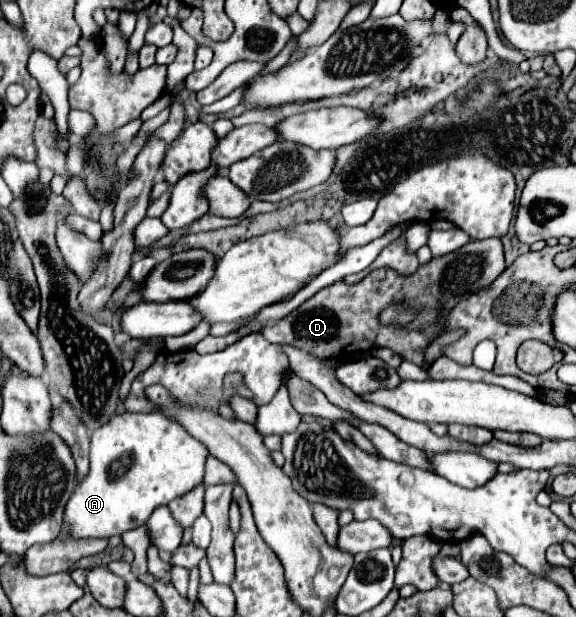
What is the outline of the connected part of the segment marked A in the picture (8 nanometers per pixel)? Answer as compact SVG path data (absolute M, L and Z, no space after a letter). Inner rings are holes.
M161 412L113 416L91 436L91 470L75 486L65 508L63 534L69 532L73 538L111 538L143 526L155 508L201 484L207 456L209 452L199 440Z

